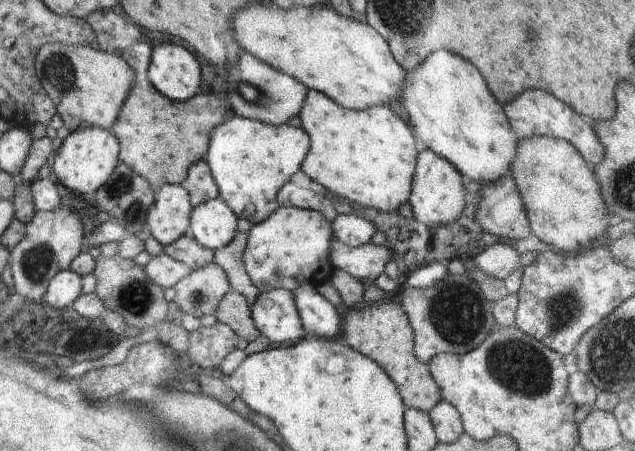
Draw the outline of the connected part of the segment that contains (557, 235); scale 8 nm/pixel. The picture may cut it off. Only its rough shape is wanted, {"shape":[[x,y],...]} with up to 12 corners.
{"shape":[[534,135],[509,170],[531,232],[564,254],[610,226],[570,142]]}

